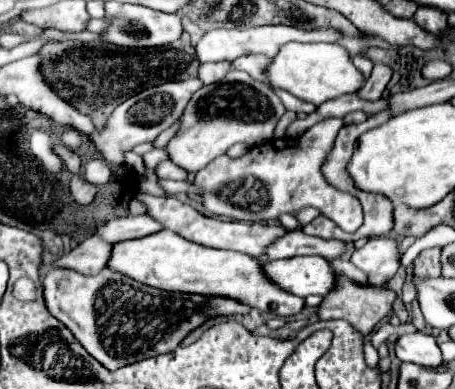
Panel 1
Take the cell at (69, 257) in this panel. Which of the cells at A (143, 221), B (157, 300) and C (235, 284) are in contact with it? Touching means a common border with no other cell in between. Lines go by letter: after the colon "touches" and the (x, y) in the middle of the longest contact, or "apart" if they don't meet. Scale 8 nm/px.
A: touches (102, 239)
B: touches (76, 270)
C: touches (108, 256)

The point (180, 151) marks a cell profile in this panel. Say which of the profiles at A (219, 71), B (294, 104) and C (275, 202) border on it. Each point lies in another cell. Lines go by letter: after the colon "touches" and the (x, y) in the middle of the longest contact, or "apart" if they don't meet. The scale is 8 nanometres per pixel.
A: touches (219, 80)
B: touches (280, 100)
C: touches (208, 163)

